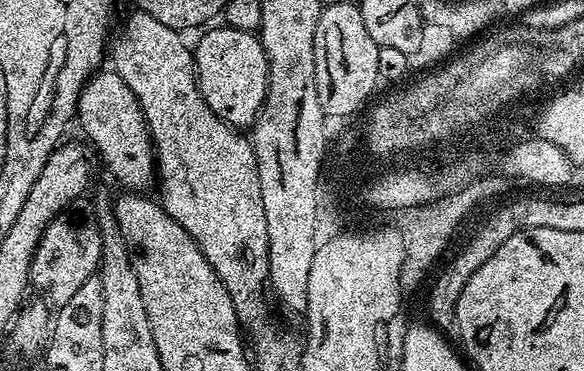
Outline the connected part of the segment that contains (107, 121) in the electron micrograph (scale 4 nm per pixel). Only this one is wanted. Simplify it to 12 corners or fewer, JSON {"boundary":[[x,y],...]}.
{"boundary":[[115,70],[85,83],[76,112],[109,174],[153,187],[154,149]]}

